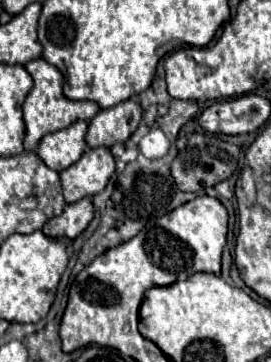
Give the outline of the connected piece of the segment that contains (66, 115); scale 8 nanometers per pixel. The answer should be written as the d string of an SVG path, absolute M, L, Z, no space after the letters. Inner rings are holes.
M35 59L25 65L27 73L33 77L33 89L29 91L25 103L23 103L23 119L25 119L25 139L23 147L25 151L35 151L39 141L53 131L65 129L75 121L91 121L99 113L99 105L93 101L69 101L63 95L63 75L47 63L45 59Z

